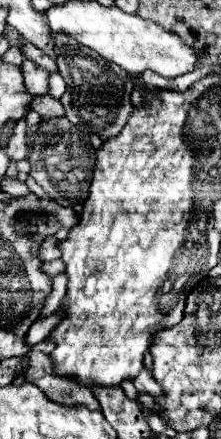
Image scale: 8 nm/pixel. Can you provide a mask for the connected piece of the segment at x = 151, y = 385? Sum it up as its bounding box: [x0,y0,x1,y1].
[134,370,162,398]

